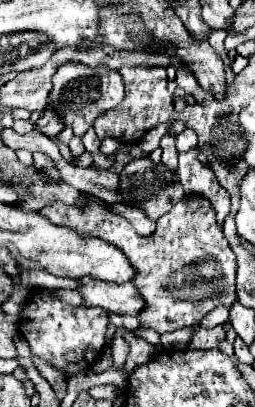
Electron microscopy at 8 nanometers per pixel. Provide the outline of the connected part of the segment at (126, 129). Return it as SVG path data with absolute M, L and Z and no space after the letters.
M138 66L138 68L120 68L118 72L122 74L124 84L126 84L126 98L118 108L108 110L96 118L94 130L96 130L100 140L106 136L112 136L120 142L138 142L156 124L174 122L180 118L174 112L172 96L166 90L166 68L162 68L162 66Z

